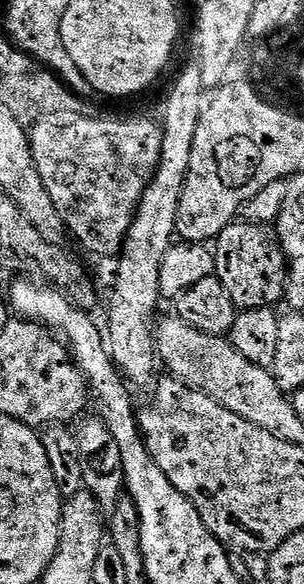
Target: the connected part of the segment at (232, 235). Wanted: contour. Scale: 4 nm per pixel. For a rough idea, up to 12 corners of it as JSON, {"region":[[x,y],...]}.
{"region":[[253,224],[216,237],[215,275],[234,309],[276,305],[287,261]]}

